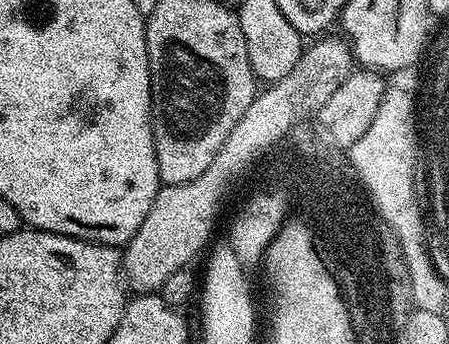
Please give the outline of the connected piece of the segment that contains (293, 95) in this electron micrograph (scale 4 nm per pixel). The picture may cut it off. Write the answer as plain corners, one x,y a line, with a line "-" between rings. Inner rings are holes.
328,36
314,39
310,43
314,44
302,51
295,70
291,70
287,78
270,83
266,92
265,89
258,91
243,118
235,122
235,130
227,134
227,142
223,142
211,166
207,166
199,178
182,184
167,184
157,191
155,202
151,202
151,210
147,210
147,218
143,218
143,226
139,226
139,230
123,248
123,276
128,287
134,288
134,293
156,293
163,282
175,274
175,270
192,265
192,260
201,251
206,251
213,223
217,220
217,207
229,183
240,172
247,171
264,152
273,152
280,141
286,139
285,130
299,120
298,116
316,112
318,103
335,94
335,90
339,90
339,86
351,75
355,61
350,45
344,39
341,41

